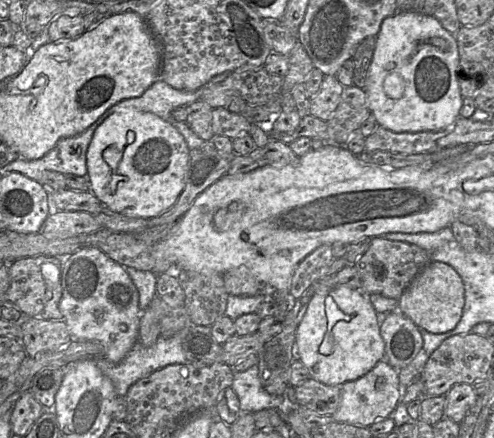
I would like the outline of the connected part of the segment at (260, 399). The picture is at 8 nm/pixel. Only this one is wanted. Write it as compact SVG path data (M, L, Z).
M258 365L244 372L234 372L231 385L236 393L241 412L255 413L264 409L279 409L283 398L267 393L259 379Z

